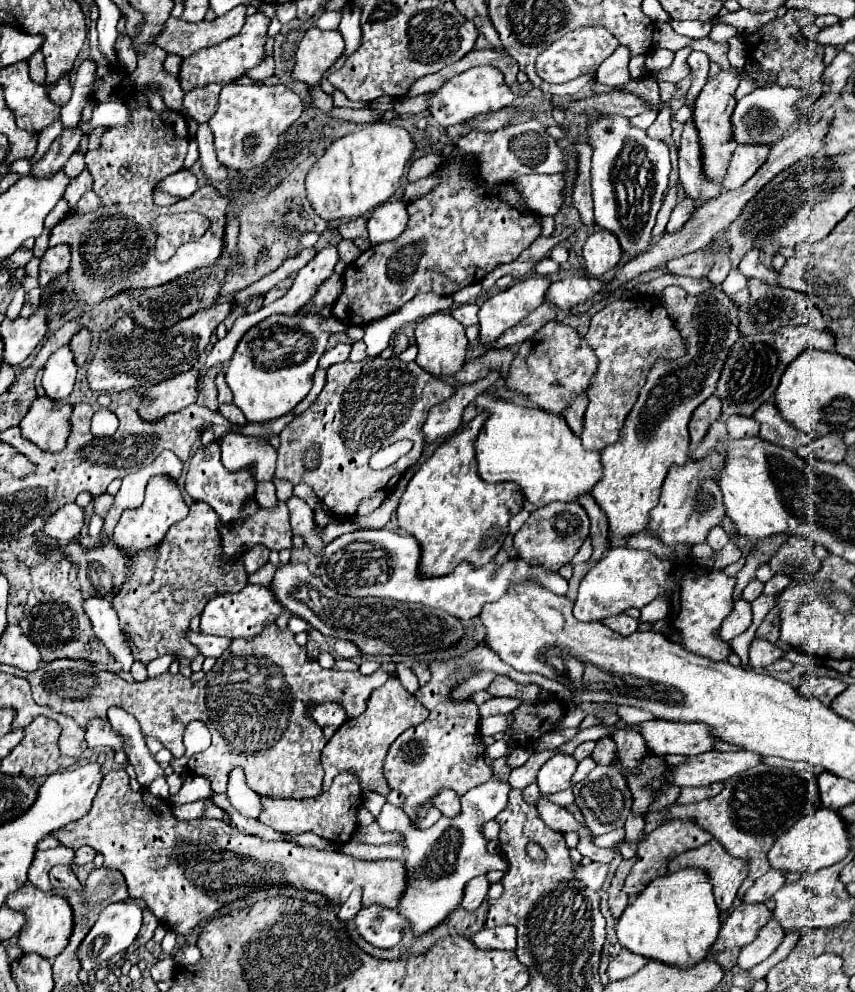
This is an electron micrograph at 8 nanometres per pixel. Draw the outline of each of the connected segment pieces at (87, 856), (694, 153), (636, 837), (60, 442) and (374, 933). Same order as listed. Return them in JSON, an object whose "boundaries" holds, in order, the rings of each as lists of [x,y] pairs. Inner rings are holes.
{"boundaries":[[[[84,845],[84,847],[76,849],[76,859],[74,859],[74,863],[76,863],[76,865],[84,865],[84,863],[90,863],[94,857],[96,857],[96,851],[94,851],[92,847]]],[[[692,119],[686,121],[682,139],[678,145],[678,167],[680,167],[680,183],[688,197],[710,201],[722,193],[722,187],[716,183],[708,183],[704,175],[700,175],[700,147],[696,143],[696,127],[692,127]]],[[[632,811],[629,813],[625,822],[625,838],[633,845],[640,843],[644,837],[645,820],[643,816],[634,815]]],[[[40,395],[26,417],[20,421],[22,435],[32,439],[40,449],[58,453],[66,447],[66,439],[72,431],[70,417],[74,405],[68,401],[52,401],[46,395]]],[[[364,907],[354,921],[362,939],[380,949],[398,945],[402,939],[402,929],[406,927],[404,919],[394,909],[384,907]]]]}

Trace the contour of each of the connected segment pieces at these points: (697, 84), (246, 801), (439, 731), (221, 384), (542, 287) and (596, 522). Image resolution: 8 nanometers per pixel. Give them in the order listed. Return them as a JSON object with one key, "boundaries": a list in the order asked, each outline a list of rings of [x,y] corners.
{"boundaries":[[[[692,51],[690,57],[688,57],[688,65],[692,67],[692,87],[690,87],[686,101],[692,101],[700,93],[700,89],[706,85],[710,57],[702,51]]],[[[236,769],[228,777],[228,789],[226,789],[228,801],[236,811],[240,811],[244,817],[258,817],[260,815],[260,801],[258,795],[246,785],[246,777],[242,769]]],[[[484,643],[468,649],[462,657],[448,659],[448,661],[432,661],[430,663],[432,679],[414,693],[414,697],[424,707],[428,707],[430,715],[424,723],[410,727],[396,737],[396,741],[388,749],[386,763],[384,763],[384,775],[388,779],[388,785],[406,795],[406,803],[402,809],[408,813],[410,819],[414,819],[416,815],[416,807],[422,805],[428,797],[436,795],[440,789],[454,789],[458,795],[464,795],[472,787],[484,783],[484,779],[488,779],[490,775],[488,765],[484,763],[484,745],[478,731],[478,721],[480,721],[478,705],[472,699],[464,699],[464,701],[452,699],[452,691],[460,683],[470,679],[472,673],[478,671],[496,671],[508,675],[512,681],[520,685],[534,683],[542,691],[558,695],[558,701],[562,703],[568,703],[572,699],[572,691],[568,687],[552,679],[544,679],[542,675],[520,673],[514,667],[508,667],[496,655],[496,651],[492,651]]],[[[224,371],[222,373],[218,373],[218,377],[216,377],[216,387],[218,387],[218,401],[220,401],[220,405],[230,405],[232,403],[232,391],[230,391],[230,387],[226,385],[226,381],[224,381]]],[[[528,277],[528,279],[518,281],[516,285],[508,287],[506,291],[496,293],[488,301],[484,301],[484,305],[478,311],[478,319],[480,319],[480,337],[478,337],[478,341],[480,341],[480,345],[492,347],[492,343],[498,341],[500,335],[506,329],[514,327],[518,321],[522,321],[526,317],[524,311],[530,313],[536,307],[540,307],[540,303],[544,303],[544,299],[546,299],[546,291],[548,291],[550,285],[552,285],[552,281],[548,277]]],[[[586,495],[584,499],[578,499],[578,503],[588,509],[588,517],[590,517],[590,523],[592,523],[592,529],[590,529],[590,535],[592,535],[592,547],[594,547],[594,553],[590,557],[590,563],[598,563],[604,553],[612,547],[610,545],[610,533],[608,533],[608,521],[606,521],[606,515],[604,511],[600,509],[600,505],[592,499],[592,495]]]]}

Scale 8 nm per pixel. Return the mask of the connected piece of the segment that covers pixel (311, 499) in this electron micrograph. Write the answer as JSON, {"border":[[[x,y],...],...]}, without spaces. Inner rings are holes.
{"border":[[[300,483],[294,486],[293,495],[306,501],[312,509],[315,509],[318,501],[319,503],[321,502],[312,488],[304,483]]]}

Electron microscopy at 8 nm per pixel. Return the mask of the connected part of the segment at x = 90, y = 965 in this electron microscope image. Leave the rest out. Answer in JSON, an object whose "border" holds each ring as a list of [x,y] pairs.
{"border":[[[122,901],[122,903],[112,903],[112,905],[104,907],[98,921],[92,925],[88,935],[82,939],[80,947],[76,949],[76,957],[80,957],[80,967],[84,971],[92,971],[96,963],[108,961],[116,953],[124,953],[136,939],[140,927],[142,927],[142,909],[138,905]]]}

